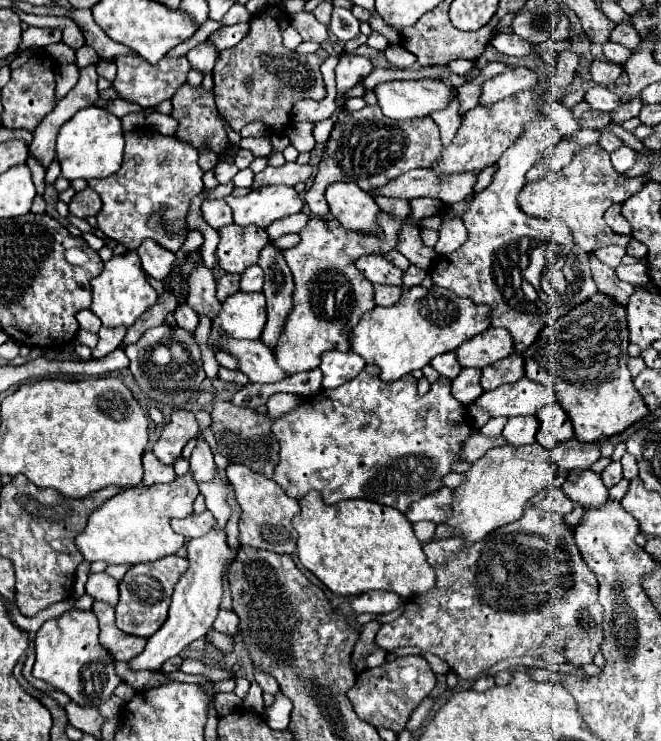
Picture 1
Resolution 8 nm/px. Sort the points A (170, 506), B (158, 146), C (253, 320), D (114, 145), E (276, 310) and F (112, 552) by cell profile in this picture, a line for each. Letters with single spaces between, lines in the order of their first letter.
A F
B
C
D
E

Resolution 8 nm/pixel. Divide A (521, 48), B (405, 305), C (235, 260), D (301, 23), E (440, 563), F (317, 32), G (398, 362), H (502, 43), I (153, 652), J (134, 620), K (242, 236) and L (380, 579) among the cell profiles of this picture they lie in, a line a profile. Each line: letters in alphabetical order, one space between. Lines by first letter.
A H
B G
C K
D F
E
I
J
L

